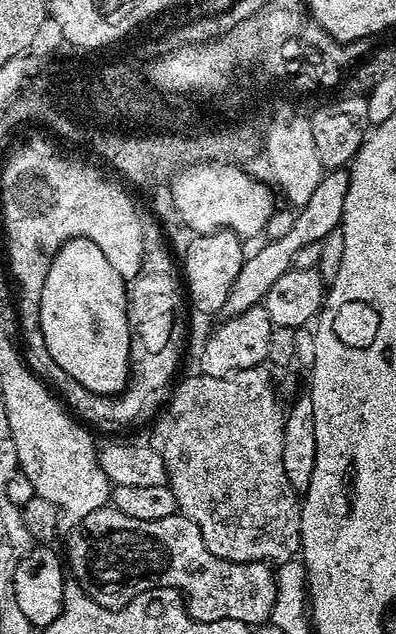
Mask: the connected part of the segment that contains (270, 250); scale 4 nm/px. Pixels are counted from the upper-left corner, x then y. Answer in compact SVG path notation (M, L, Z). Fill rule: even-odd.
M344 168L327 171L310 200L307 200L304 206L299 207L294 220L294 228L290 228L286 236L265 241L263 243L265 246L261 250L256 250L253 254L251 251L245 257L242 268L230 288L230 296L226 296L226 304L222 311L224 318L233 318L250 308L261 305L266 292L274 288L274 284L287 270L293 269L298 252L302 252L306 244L321 243L330 232L342 226L346 208L346 192L350 188L348 175L349 171Z

